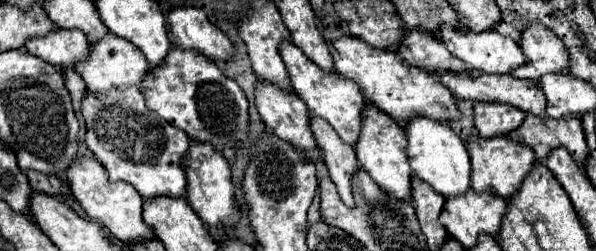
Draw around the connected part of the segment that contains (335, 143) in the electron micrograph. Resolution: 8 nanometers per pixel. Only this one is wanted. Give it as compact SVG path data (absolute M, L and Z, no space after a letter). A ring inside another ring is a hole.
M311 117L311 131L315 131L315 143L319 149L323 149L323 163L329 169L329 177L333 179L341 201L353 207L355 201L351 195L351 177L359 169L355 149L343 143L335 129L321 117Z

